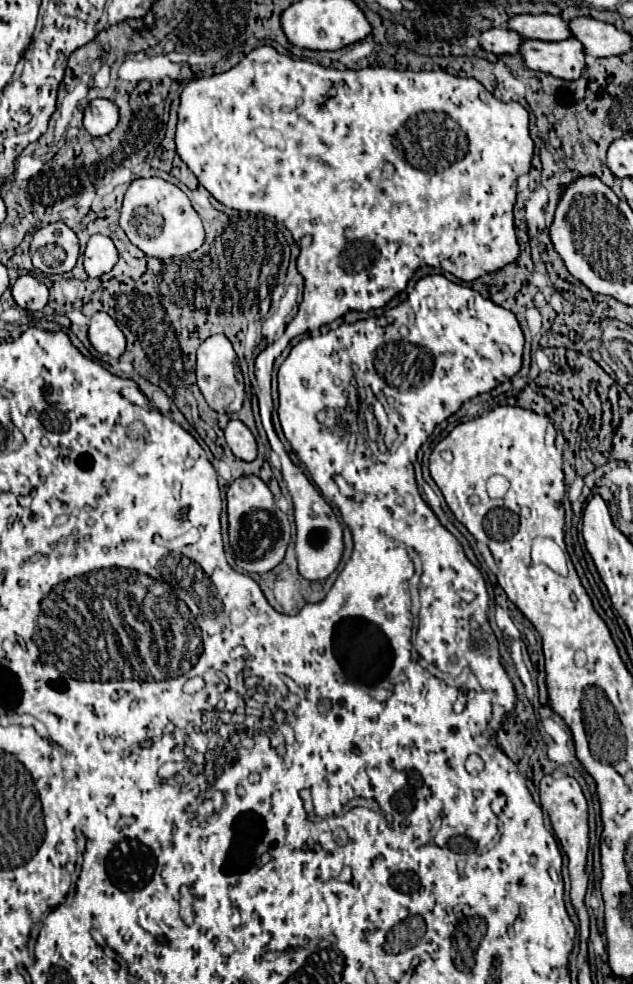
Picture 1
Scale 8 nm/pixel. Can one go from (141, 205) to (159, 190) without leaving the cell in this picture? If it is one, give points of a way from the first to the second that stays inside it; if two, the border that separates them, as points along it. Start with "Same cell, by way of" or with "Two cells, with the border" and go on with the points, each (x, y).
Same cell, by way of (148, 197)

